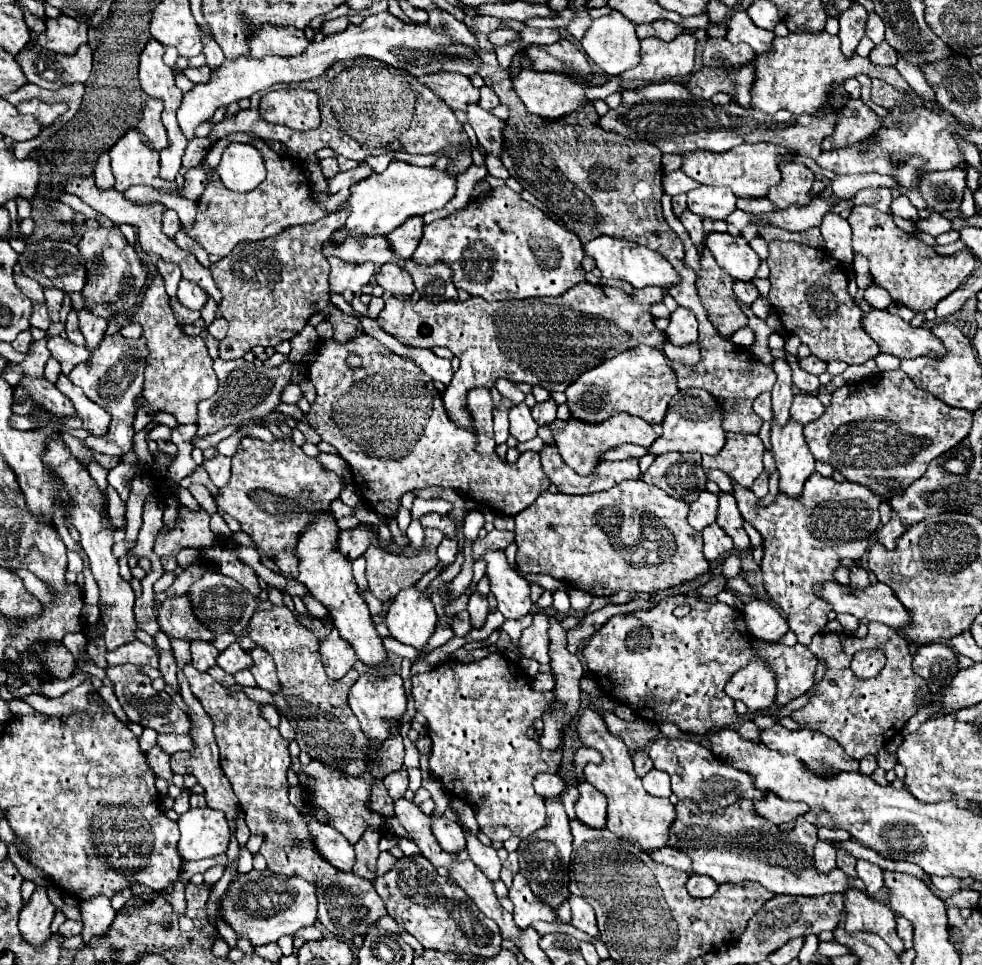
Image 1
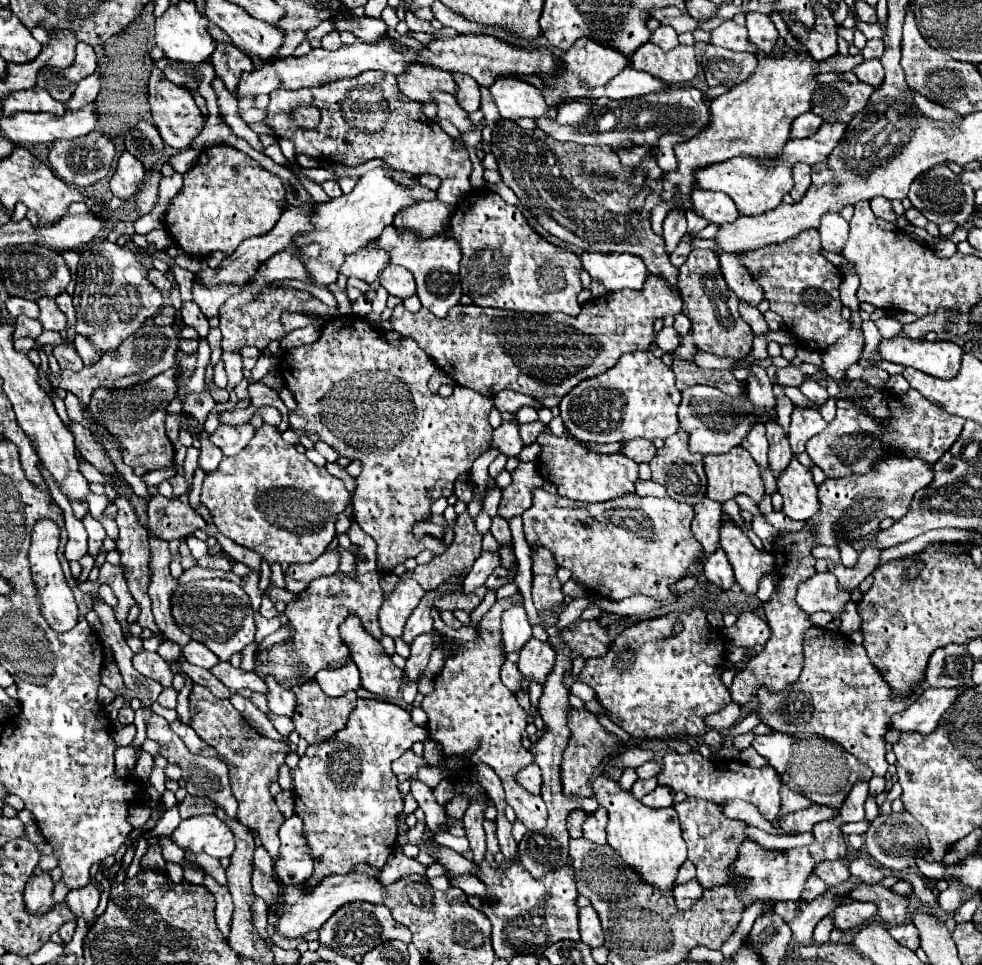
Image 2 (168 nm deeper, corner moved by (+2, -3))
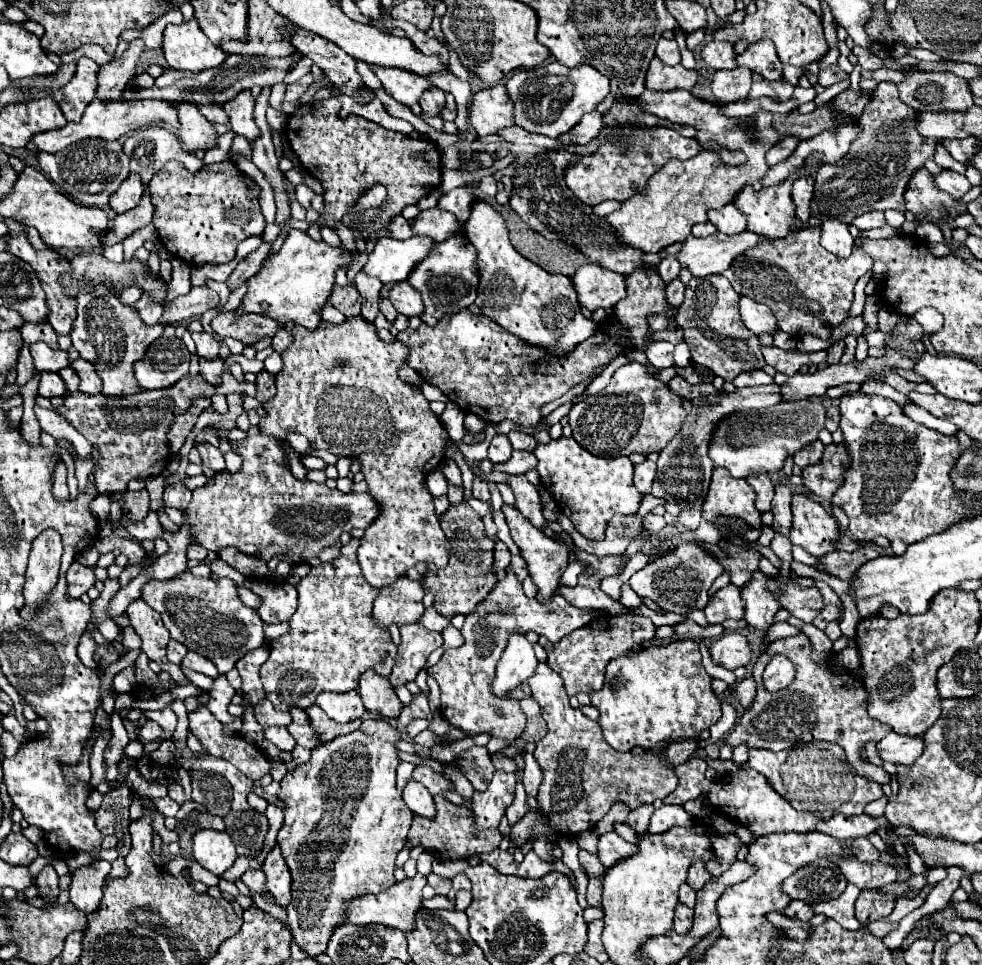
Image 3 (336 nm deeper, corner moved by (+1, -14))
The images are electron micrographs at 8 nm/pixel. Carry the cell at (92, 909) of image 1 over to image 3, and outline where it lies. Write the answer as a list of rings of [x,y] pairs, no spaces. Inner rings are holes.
[[[100,860],[79,867],[71,873],[71,887],[69,887],[71,903],[85,915],[97,911],[103,897],[103,883],[109,871],[111,871],[111,863]]]

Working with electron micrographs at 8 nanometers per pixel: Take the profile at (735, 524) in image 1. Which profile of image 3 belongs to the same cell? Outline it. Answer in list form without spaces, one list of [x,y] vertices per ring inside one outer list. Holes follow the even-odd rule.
[[[759,573],[759,579],[747,587],[747,591],[741,591],[741,597],[745,601],[745,619],[751,627],[767,631],[775,621],[775,615],[779,611],[779,603],[775,603],[773,595],[767,595],[767,589],[763,587],[763,579],[769,579],[767,575]]]

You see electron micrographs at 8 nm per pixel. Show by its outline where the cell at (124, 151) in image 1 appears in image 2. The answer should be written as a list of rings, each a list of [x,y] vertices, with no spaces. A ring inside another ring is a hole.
[[[124,150],[122,156],[118,158],[116,172],[110,178],[110,190],[118,198],[130,198],[142,188],[148,176],[150,176],[150,170],[146,170],[138,158],[134,158],[128,150]]]

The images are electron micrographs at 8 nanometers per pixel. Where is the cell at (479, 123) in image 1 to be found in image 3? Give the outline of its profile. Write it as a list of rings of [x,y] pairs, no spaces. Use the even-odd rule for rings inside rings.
[[[437,87],[427,89],[427,91],[421,95],[421,99],[419,99],[419,105],[421,105],[421,109],[423,109],[423,115],[427,115],[427,117],[437,117],[439,111],[443,109],[443,105],[445,105],[445,99],[441,99],[441,97],[445,97],[445,91],[441,91],[441,89],[437,89]]]

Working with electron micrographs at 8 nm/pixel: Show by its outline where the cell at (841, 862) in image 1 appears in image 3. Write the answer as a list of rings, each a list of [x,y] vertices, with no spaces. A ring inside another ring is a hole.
[[[817,859],[815,863],[801,867],[781,883],[781,891],[791,899],[801,899],[809,905],[831,901],[841,895],[841,873],[831,859]]]

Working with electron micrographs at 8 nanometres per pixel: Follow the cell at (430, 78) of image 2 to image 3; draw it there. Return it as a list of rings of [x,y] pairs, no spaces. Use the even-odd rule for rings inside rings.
[[[371,65],[371,71],[377,75],[383,89],[393,99],[411,107],[411,111],[416,116],[422,113],[419,95],[423,95],[423,91],[427,91],[427,87],[431,87],[431,81],[427,77],[415,75],[411,71],[403,71],[399,67],[381,67],[381,65]]]

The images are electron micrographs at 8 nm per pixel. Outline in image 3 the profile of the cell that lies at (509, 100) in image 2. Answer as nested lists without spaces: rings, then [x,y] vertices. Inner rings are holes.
[[[495,85],[473,95],[469,109],[469,125],[479,137],[497,133],[499,129],[513,125],[511,99],[507,99],[503,85]]]

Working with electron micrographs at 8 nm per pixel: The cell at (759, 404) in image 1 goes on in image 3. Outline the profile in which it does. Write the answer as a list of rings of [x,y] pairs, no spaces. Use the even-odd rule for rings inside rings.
[[[763,369],[759,371],[747,371],[743,375],[739,375],[735,381],[735,387],[747,387],[747,385],[767,385],[773,383],[773,377],[767,375]]]

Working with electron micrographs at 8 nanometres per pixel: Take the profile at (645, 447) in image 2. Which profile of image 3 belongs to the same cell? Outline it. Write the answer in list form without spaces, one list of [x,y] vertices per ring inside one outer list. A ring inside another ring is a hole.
[[[643,461],[639,465],[635,465],[635,487],[639,489],[641,495],[649,495],[651,493],[651,485],[655,479],[655,463],[653,461]]]

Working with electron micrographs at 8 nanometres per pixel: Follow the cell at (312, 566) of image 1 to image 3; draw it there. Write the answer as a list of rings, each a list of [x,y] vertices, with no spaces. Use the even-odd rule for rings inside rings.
[[[365,671],[359,679],[357,693],[361,695],[363,705],[369,713],[375,713],[379,717],[397,719],[403,705],[389,685],[391,683],[387,683],[387,677],[375,675],[373,671]]]

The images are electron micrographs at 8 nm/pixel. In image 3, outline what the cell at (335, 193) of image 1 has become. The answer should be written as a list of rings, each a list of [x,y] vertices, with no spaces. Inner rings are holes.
[[[207,285],[201,287],[193,287],[191,293],[187,295],[179,295],[175,297],[167,307],[165,313],[161,315],[159,323],[161,325],[183,325],[187,327],[193,317],[199,317],[201,313],[217,307],[219,299],[215,299],[215,291],[209,289]]]

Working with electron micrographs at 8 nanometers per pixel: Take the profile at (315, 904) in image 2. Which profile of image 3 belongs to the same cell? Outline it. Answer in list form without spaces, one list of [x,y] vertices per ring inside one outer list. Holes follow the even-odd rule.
[[[417,873],[415,879],[405,879],[403,883],[395,883],[393,887],[389,887],[389,891],[383,891],[379,895],[363,895],[363,899],[355,899],[355,903],[351,903],[351,915],[347,915],[347,921],[361,923],[361,925],[383,923],[385,927],[393,927],[403,933],[409,933],[415,929],[417,911],[423,909],[421,889],[425,887],[425,883],[427,883],[427,877]]]

